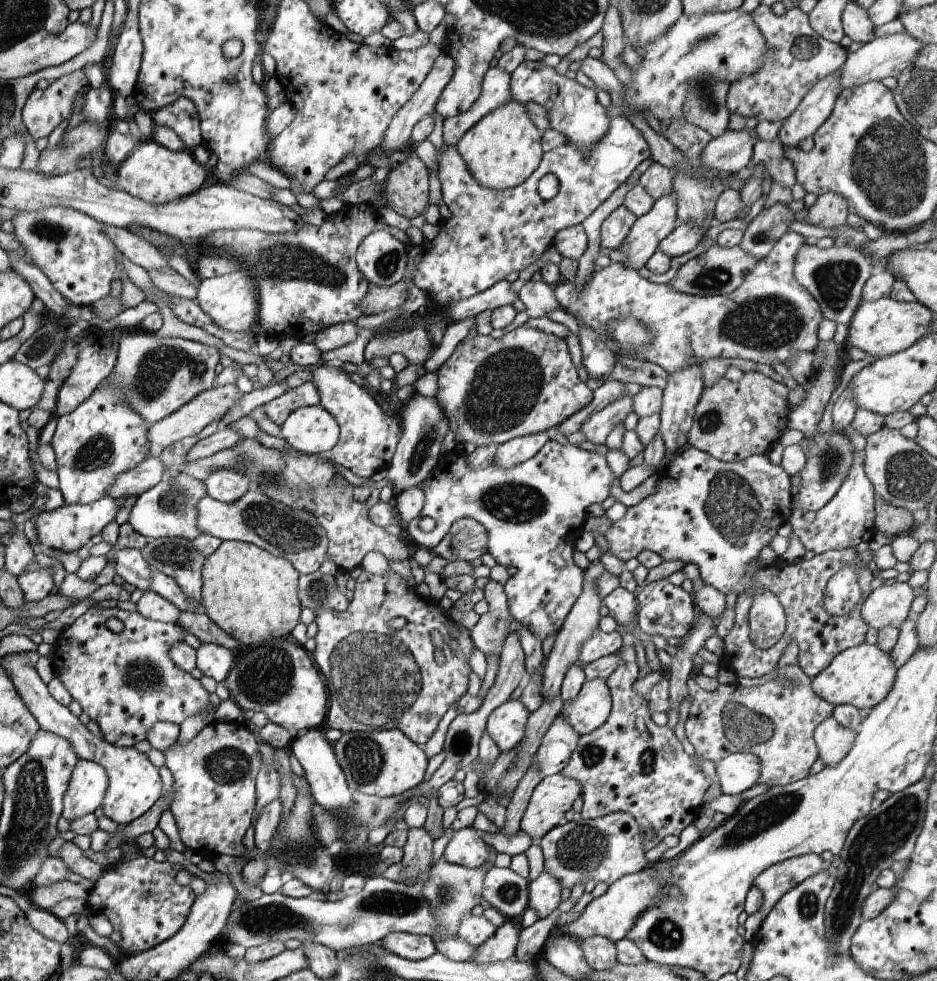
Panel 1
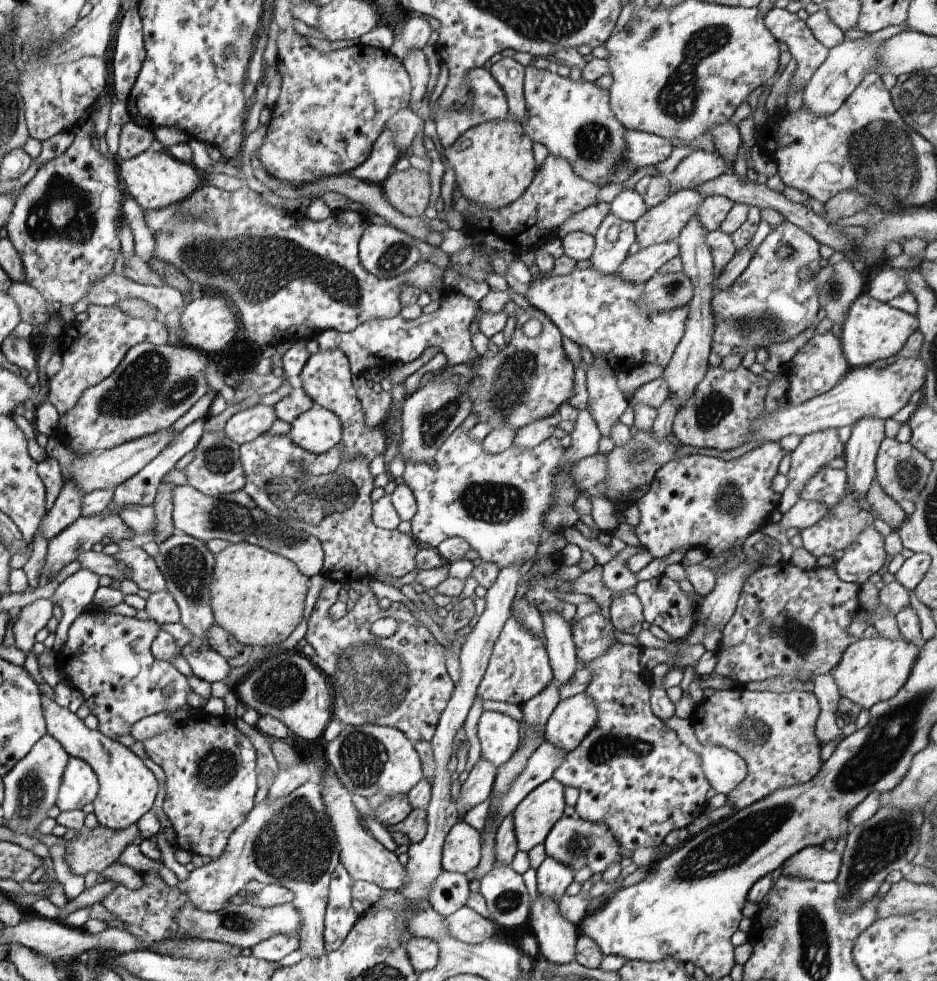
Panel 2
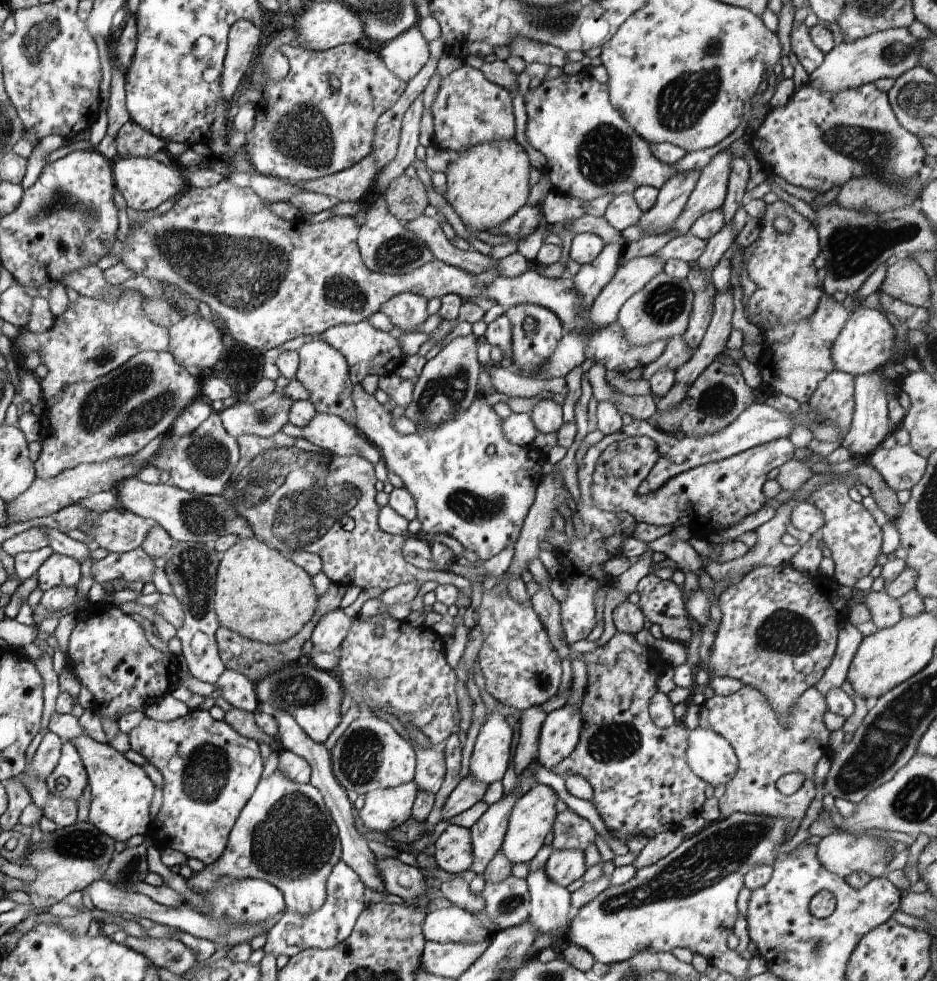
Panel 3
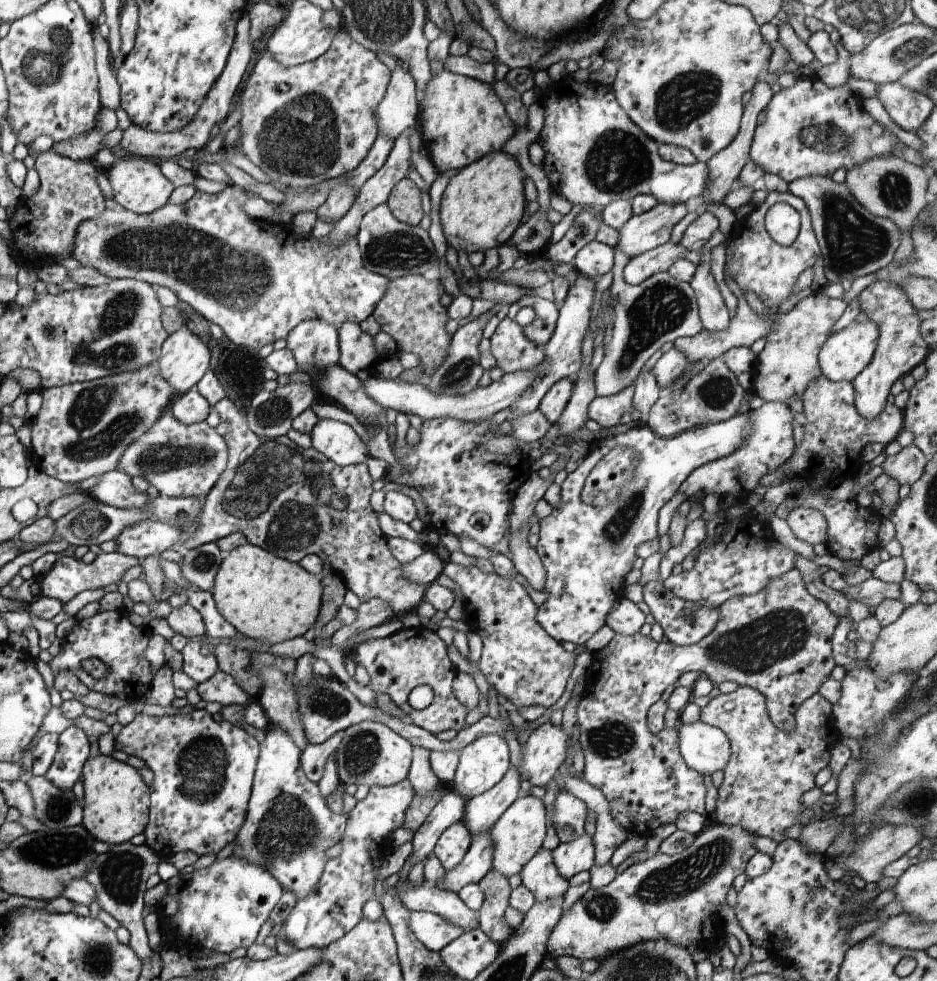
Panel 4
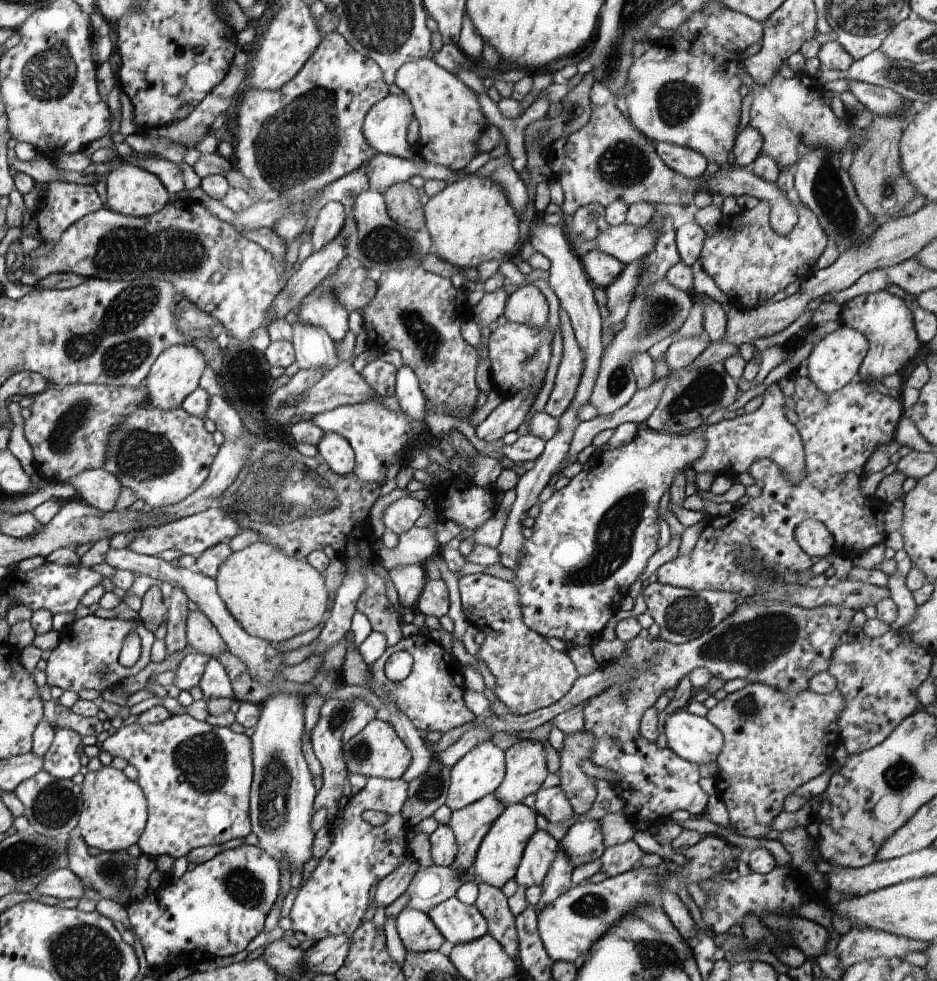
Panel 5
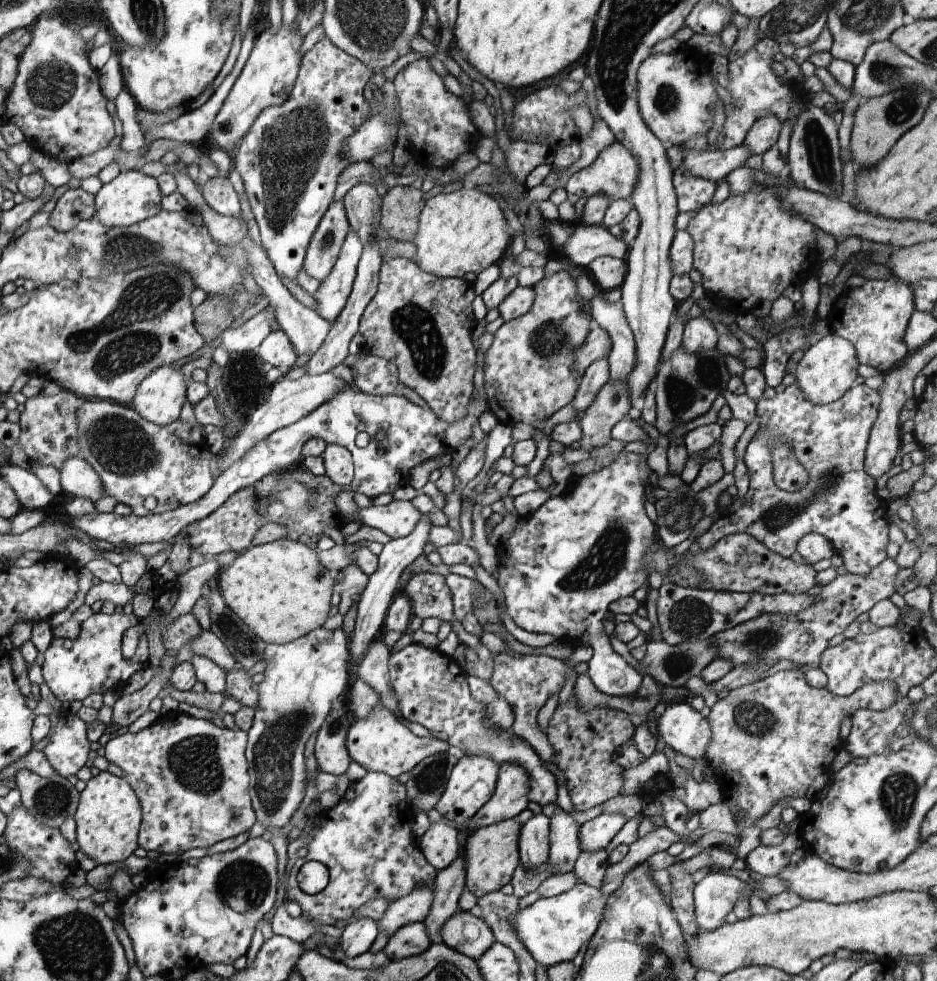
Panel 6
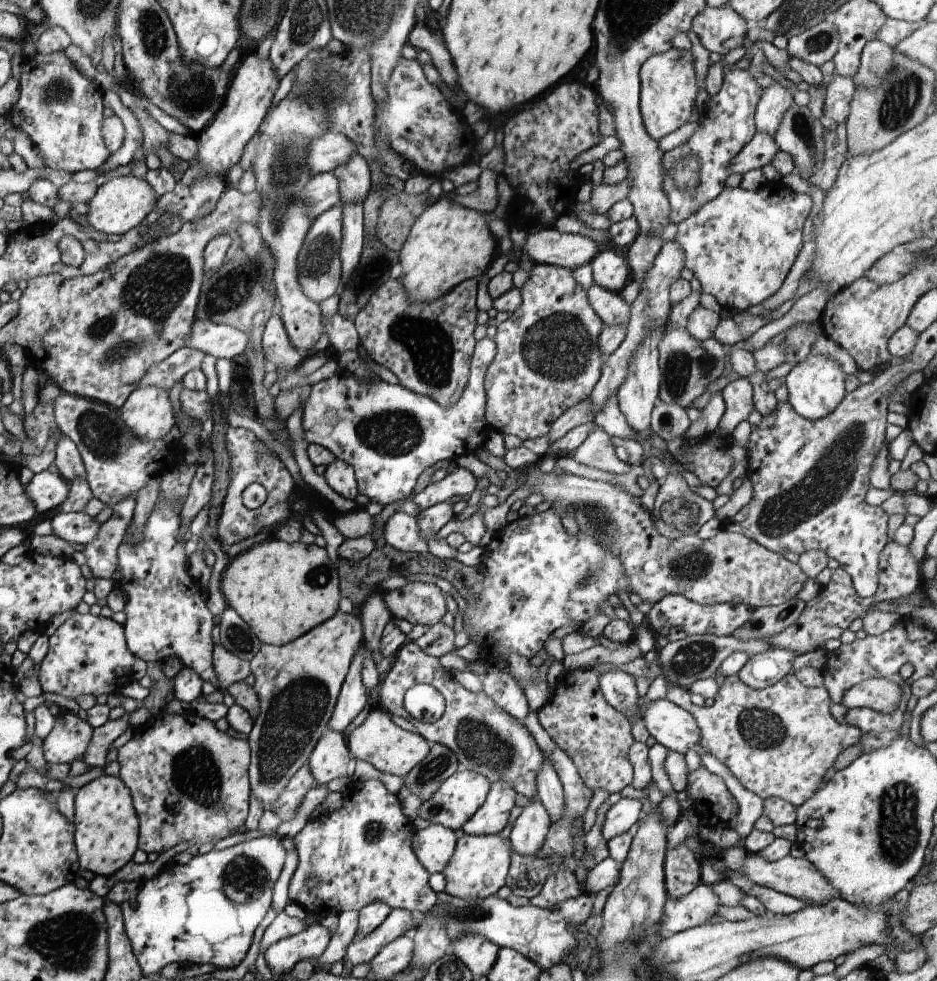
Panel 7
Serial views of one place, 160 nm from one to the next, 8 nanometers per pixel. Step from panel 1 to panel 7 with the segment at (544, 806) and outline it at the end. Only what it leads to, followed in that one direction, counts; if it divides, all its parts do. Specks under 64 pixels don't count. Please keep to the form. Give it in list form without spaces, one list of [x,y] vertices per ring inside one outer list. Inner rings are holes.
[[[501,833],[495,835],[468,835],[465,834],[457,840],[454,854],[450,857],[449,863],[443,870],[446,880],[444,896],[452,895],[461,899],[476,900],[496,895],[505,884],[506,877],[511,865],[511,854],[514,852],[509,839],[505,839]]]

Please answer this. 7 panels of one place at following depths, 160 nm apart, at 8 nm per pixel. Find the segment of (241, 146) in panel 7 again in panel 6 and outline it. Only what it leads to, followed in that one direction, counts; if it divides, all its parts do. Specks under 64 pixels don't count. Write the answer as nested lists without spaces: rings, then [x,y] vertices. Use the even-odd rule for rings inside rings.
[[[294,22],[288,24],[282,23],[280,28],[271,26],[256,37],[240,76],[214,119],[208,138],[212,138],[214,144],[226,152],[240,142],[242,135],[264,109],[278,106],[290,96],[303,57],[301,46],[304,36],[298,32]]]

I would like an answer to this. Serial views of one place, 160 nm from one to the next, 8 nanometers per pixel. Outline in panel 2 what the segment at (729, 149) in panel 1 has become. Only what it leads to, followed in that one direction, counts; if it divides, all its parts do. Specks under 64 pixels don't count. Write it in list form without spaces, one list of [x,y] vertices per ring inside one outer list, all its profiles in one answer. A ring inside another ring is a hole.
[[[706,150],[693,151],[682,162],[678,163],[670,177],[671,194],[680,189],[695,189],[722,173],[732,171],[729,162],[718,152]]]

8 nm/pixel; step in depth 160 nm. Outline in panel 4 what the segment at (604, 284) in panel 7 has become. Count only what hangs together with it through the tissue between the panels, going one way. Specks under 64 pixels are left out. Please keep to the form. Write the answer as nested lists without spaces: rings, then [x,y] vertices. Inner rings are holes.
[[[594,240],[576,254],[574,265],[580,275],[597,280],[612,270],[614,249]]]

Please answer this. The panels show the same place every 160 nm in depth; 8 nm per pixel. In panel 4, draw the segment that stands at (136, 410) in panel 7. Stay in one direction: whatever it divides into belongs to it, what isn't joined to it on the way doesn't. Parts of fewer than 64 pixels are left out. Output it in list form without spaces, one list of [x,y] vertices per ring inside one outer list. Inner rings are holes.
[[[186,326],[170,334],[157,361],[162,378],[170,383],[176,396],[196,386],[214,364],[206,342]]]

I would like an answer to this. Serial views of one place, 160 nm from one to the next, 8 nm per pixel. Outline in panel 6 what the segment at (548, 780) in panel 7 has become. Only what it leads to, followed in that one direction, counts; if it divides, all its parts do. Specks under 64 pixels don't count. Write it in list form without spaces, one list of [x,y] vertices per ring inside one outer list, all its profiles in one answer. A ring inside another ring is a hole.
[[[557,808],[551,817],[549,832],[549,859],[547,863],[555,869],[554,875],[569,873],[581,853],[579,847],[579,825],[570,812]]]

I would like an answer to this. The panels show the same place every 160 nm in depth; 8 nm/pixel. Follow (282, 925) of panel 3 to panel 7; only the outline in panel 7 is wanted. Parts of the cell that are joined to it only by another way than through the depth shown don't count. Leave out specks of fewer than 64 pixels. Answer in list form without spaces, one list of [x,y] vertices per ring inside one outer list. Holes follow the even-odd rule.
[[[379,779],[356,781],[346,788],[342,808],[310,818],[293,842],[299,858],[289,882],[289,900],[300,904],[308,915],[321,920],[341,911],[359,911],[370,903],[383,902],[391,909],[408,909],[418,914],[430,911],[437,904],[439,894],[428,883],[431,875],[414,854],[413,836],[417,829],[413,820],[403,813],[397,795],[389,792]]]

